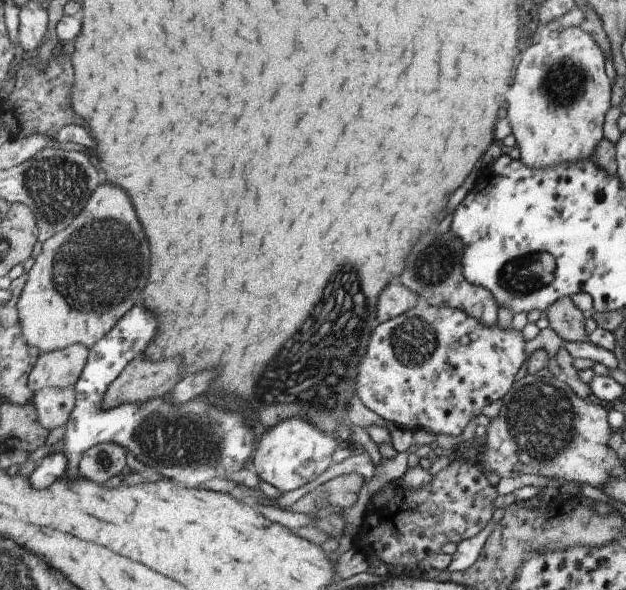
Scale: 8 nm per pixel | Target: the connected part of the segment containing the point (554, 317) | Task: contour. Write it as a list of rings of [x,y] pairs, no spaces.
[[[561,297],[555,303],[551,303],[543,311],[543,317],[549,319],[549,327],[563,341],[569,341],[569,343],[587,341],[587,331],[585,331],[587,315],[571,303],[571,297]]]

